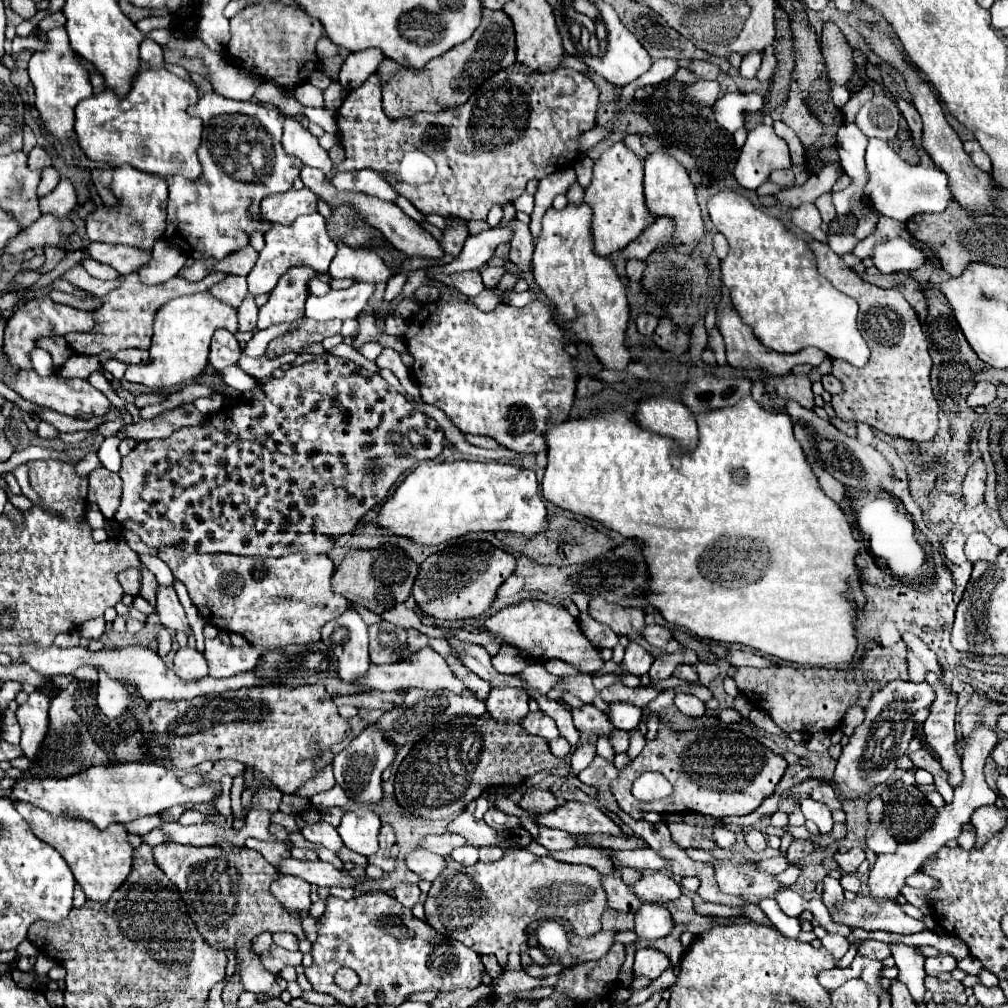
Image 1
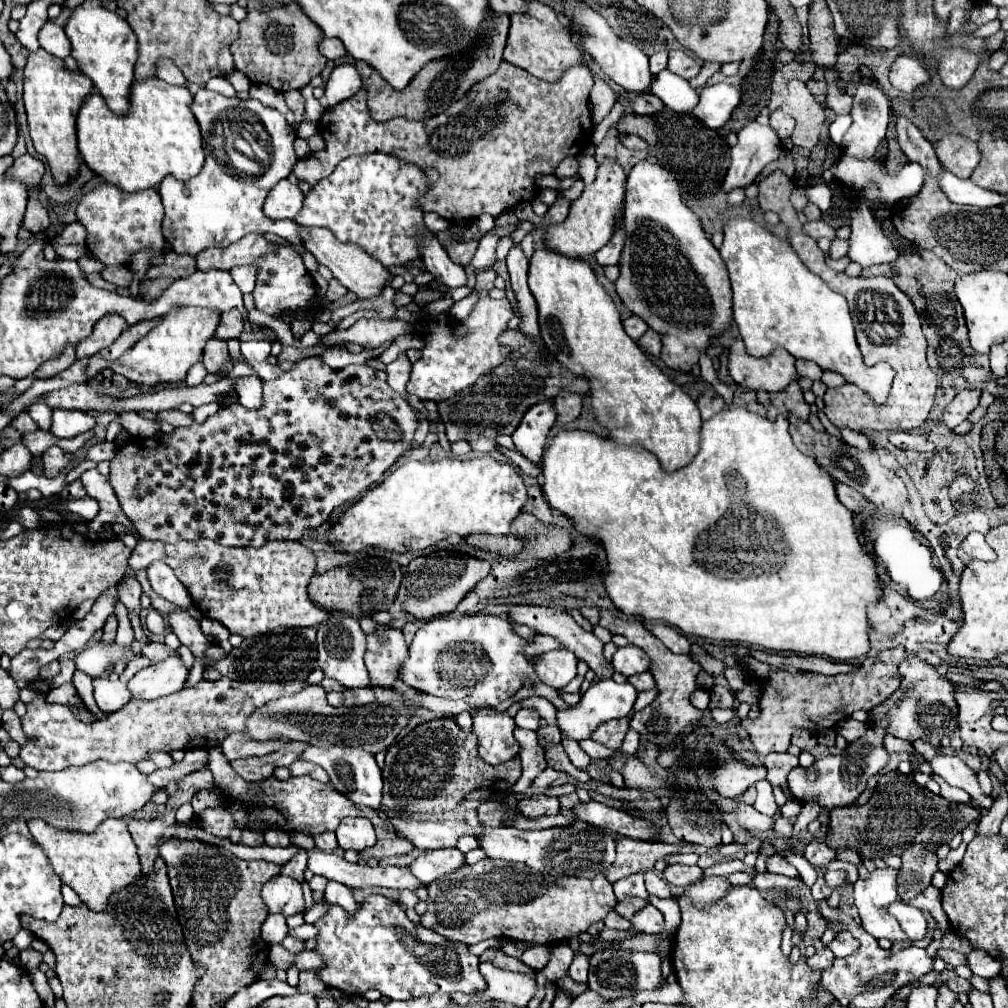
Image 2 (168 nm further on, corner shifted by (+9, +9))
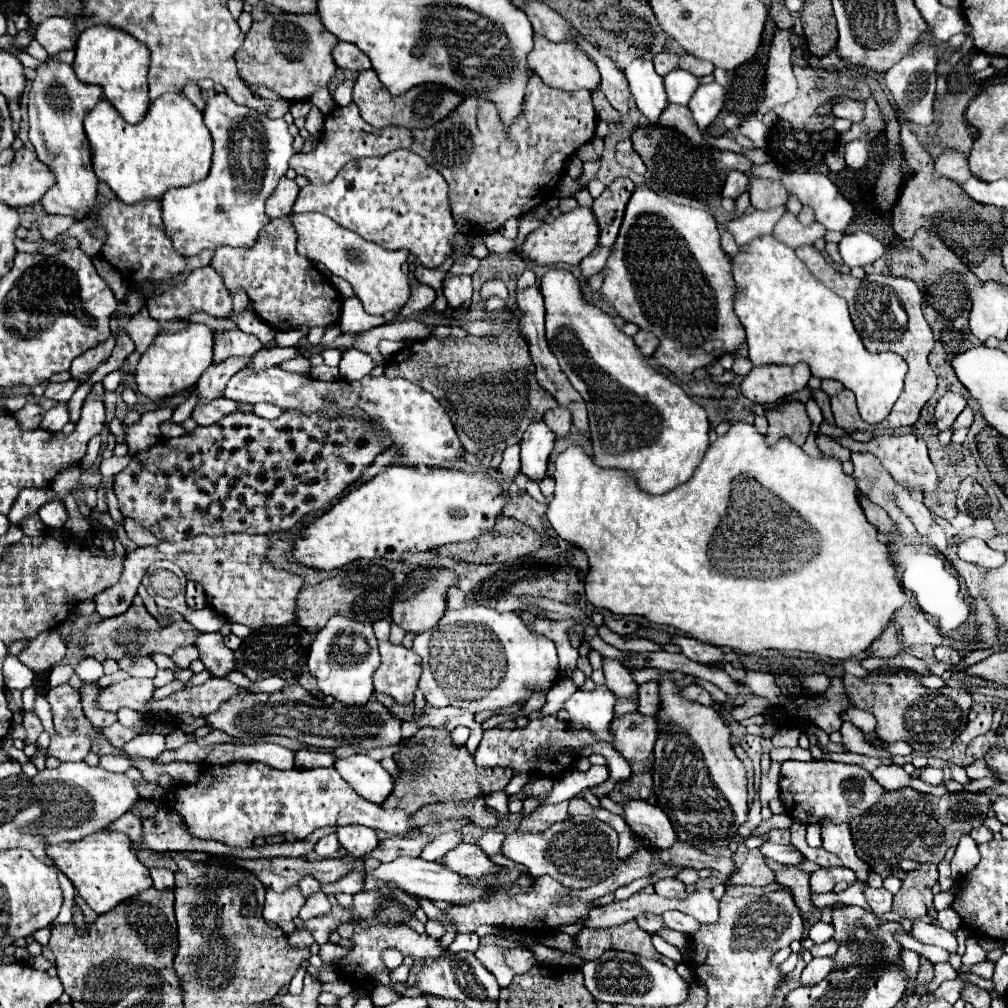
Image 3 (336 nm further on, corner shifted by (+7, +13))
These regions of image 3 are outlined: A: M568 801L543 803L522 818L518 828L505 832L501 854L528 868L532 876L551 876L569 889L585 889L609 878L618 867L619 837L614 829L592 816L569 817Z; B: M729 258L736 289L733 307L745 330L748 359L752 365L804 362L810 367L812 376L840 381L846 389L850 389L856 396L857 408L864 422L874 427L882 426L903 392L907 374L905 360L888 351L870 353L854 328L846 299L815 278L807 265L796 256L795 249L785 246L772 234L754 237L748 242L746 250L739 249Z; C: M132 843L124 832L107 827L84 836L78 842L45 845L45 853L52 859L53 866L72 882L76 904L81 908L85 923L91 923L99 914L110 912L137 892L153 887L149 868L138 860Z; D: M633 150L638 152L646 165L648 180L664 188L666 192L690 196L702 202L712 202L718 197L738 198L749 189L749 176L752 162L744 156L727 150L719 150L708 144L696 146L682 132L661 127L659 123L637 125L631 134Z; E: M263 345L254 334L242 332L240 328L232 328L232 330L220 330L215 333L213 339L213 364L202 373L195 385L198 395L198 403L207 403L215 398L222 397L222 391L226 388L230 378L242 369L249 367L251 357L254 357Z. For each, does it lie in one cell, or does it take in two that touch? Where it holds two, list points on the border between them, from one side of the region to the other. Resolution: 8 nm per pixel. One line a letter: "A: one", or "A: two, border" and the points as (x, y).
A: two, border (569, 818), (555, 821), (545, 829), (535, 832), (524, 831), (518, 828)
B: one
C: two, border (76, 891), (87, 903), (98, 914)
D: two, border (744, 173), (740, 169), (734, 168), (724, 180), (721, 195)
E: two, border (250, 357), (247, 355), (231, 355), (222, 361), (213, 363)

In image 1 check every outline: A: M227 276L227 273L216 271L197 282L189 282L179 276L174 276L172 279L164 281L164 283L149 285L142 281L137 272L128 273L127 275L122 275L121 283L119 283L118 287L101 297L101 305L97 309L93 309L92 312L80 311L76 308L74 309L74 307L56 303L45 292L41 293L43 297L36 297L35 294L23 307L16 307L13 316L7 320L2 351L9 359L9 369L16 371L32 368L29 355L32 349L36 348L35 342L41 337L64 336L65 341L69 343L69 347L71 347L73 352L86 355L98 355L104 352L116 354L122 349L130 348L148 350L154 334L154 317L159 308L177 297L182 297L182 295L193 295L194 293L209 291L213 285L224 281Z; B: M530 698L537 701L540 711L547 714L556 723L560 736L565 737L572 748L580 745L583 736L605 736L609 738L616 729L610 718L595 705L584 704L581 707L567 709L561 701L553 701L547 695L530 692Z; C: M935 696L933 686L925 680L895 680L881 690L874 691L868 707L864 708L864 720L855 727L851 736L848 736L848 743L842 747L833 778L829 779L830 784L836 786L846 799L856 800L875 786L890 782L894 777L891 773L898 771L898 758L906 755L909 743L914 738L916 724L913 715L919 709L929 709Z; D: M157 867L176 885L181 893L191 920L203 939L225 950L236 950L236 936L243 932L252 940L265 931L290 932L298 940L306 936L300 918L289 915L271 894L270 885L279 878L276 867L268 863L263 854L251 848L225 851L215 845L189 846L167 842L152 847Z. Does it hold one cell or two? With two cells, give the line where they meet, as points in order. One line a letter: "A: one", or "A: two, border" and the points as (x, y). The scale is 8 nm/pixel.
A: two, border (92, 312), (93, 325), (90, 329), (87, 331), (70, 331), (64, 336)
B: two, border (570, 709), (572, 722), (581, 735)
C: one
D: one

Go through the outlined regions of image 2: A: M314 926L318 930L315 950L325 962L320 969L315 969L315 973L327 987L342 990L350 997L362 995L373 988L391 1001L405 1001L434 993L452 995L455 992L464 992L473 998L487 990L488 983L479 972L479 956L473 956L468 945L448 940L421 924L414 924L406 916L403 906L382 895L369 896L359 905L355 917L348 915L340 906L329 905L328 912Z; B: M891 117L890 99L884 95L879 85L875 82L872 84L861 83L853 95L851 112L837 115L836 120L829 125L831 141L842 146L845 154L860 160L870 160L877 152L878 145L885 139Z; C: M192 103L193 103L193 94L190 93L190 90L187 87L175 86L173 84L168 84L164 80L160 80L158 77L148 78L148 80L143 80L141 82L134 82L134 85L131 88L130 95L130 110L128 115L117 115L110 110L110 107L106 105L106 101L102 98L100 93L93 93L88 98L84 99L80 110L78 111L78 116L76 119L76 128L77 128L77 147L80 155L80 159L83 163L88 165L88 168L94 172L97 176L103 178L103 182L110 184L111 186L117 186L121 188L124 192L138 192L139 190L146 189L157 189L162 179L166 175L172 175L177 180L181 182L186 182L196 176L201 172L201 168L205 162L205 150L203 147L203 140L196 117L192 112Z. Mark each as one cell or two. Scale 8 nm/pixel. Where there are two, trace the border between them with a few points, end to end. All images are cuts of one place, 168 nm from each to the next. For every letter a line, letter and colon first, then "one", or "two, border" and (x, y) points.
A: one
B: two, border (849, 114), (851, 124), (842, 136), (841, 145)
C: one

